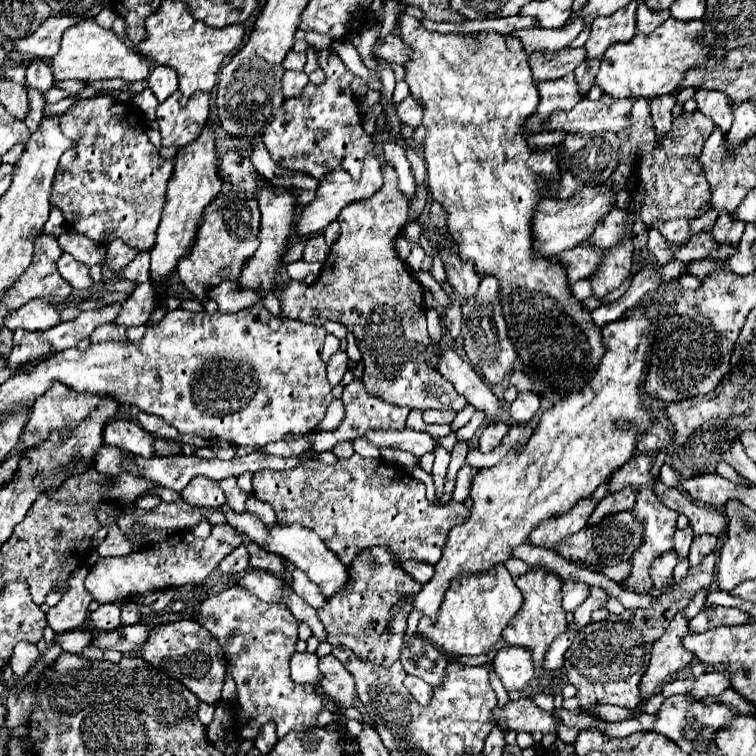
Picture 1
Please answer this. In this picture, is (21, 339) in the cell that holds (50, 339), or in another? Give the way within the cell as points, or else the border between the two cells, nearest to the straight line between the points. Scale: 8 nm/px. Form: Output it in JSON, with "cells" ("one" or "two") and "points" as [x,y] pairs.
{"cells":"one","points":[[37,343]]}

